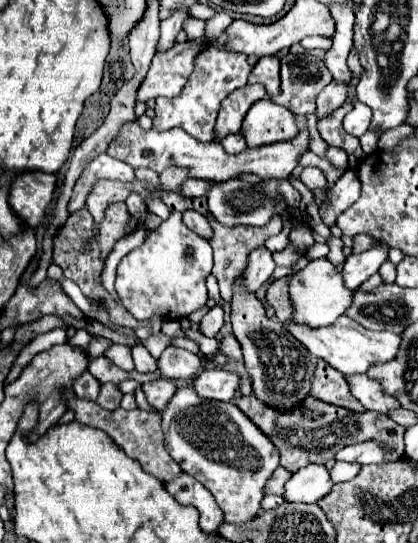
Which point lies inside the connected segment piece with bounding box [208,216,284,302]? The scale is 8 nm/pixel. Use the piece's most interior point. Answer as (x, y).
(231, 246)

